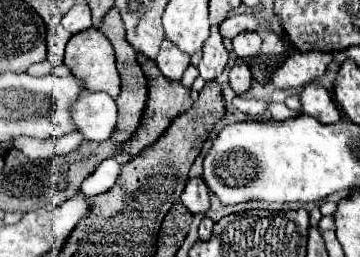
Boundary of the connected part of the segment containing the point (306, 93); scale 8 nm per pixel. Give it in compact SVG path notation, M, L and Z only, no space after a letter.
M310 83L302 89L300 103L302 103L302 113L304 115L310 115L310 117L322 121L324 125L338 123L340 117L342 117L336 103L330 97L330 93L318 83Z

